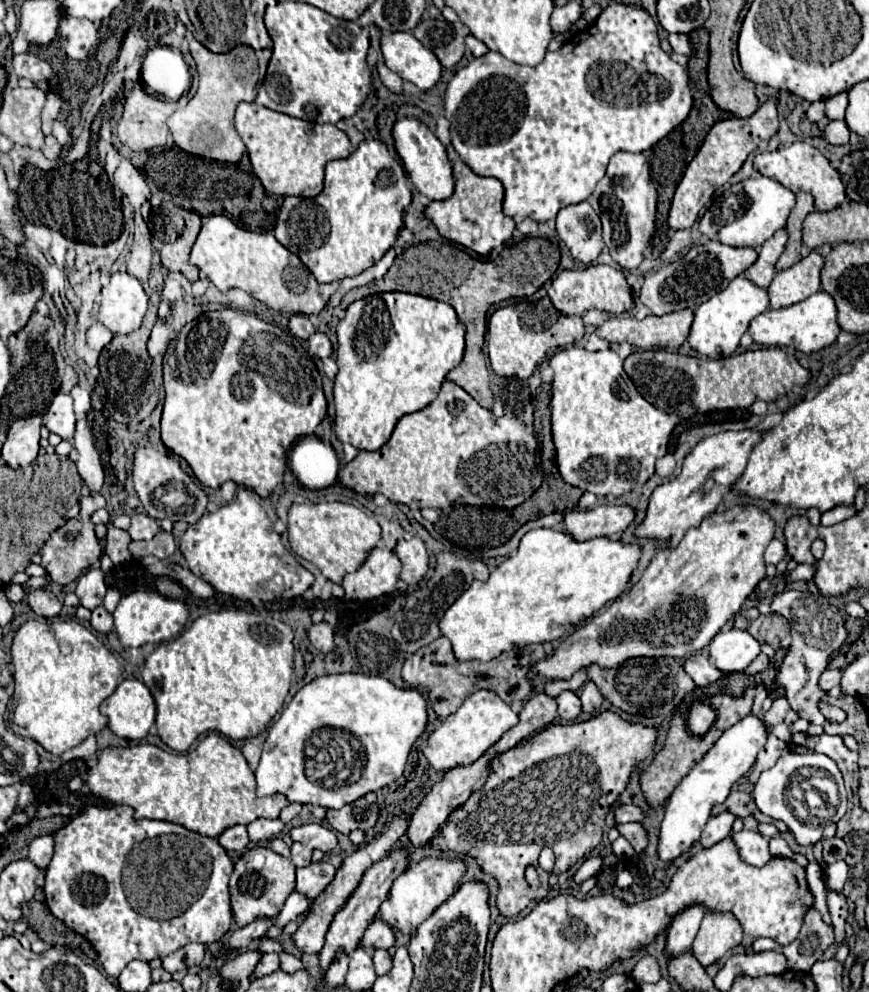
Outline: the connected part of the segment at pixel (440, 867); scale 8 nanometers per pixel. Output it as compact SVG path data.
M424 857L422 861L414 863L412 867L408 867L404 873L400 873L386 899L382 901L376 919L388 923L390 927L398 929L400 933L412 937L418 929L418 925L422 921L426 921L448 897L454 895L454 891L458 889L460 879L466 875L468 871L468 863L458 857L458 859L446 859L446 857Z

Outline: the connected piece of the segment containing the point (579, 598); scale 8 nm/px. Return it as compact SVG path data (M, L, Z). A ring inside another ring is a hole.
M548 527L532 529L520 539L518 553L514 557L508 557L500 567L496 567L486 583L474 581L470 589L444 613L440 631L450 639L454 655L460 661L490 661L500 653L512 651L516 647L556 641L562 635L572 633L576 625L592 617L608 601L614 601L624 593L640 555L642 549L638 543L622 543L610 537L576 541L566 531Z

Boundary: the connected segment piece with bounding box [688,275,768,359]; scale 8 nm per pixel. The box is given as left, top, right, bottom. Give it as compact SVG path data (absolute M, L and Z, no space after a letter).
M738 275L736 279L730 281L730 285L716 293L712 299L708 299L706 303L702 303L696 311L694 311L694 323L690 327L690 335L688 335L688 343L694 351L698 351L700 355L706 357L728 357L736 351L740 337L746 333L750 321L764 313L768 309L768 293L762 287L756 287L754 283L750 283L744 275Z

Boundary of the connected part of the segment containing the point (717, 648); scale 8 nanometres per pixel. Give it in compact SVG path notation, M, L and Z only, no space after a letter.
M724 629L710 643L710 657L714 665L724 673L742 671L760 653L760 643L740 629Z

